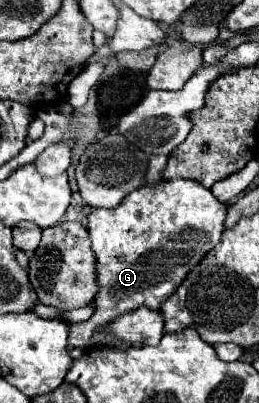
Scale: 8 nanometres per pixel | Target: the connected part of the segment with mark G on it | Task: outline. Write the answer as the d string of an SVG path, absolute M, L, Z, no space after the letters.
M172 179L160 181L158 185L144 185L132 191L122 203L114 209L94 209L88 217L88 233L92 241L92 251L96 257L96 279L98 293L94 297L94 315L78 325L70 327L68 345L84 349L90 335L114 319L136 311L138 307L148 307L156 311L160 303L182 283L188 271L220 241L224 231L228 205L218 201L210 189L198 181L190 179Z

